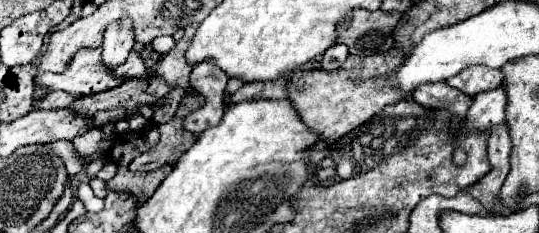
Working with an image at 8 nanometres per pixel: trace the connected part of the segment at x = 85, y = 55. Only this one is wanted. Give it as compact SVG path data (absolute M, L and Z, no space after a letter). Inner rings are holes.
M80 49L62 73L40 73L34 77L36 87L48 91L66 91L70 95L94 95L114 89L124 79L118 79L100 63L100 49Z

